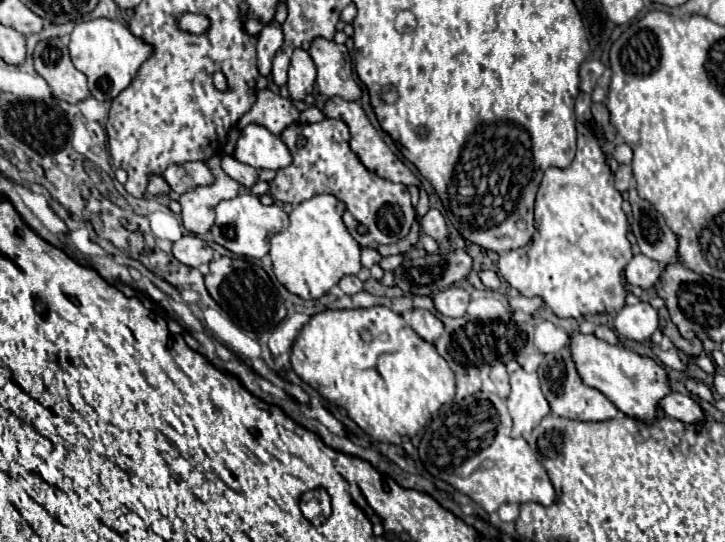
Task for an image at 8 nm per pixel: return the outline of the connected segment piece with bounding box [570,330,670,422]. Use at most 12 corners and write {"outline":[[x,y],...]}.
{"outline":[[570,334],[582,382],[646,422],[670,392],[664,368],[594,334]]}

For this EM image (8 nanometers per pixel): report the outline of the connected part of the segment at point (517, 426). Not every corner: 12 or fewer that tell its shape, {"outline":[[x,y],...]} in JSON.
{"outline":[[536,372],[510,376],[512,436],[532,432],[550,414]]}

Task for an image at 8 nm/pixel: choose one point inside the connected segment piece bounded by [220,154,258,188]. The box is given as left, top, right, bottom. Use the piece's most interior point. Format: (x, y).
(247, 176)

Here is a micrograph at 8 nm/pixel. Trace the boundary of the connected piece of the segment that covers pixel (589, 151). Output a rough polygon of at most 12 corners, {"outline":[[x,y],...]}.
{"outline":[[590,126],[498,274],[560,318],[618,312],[628,220]]}

